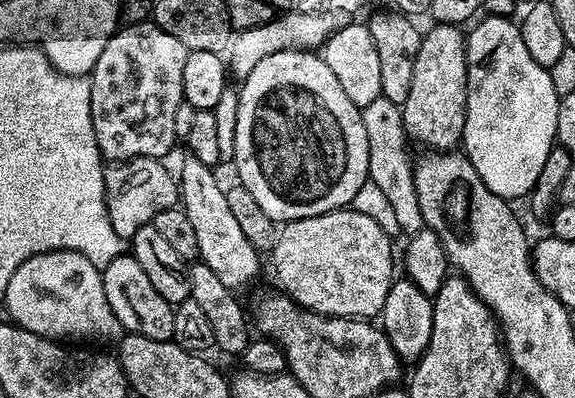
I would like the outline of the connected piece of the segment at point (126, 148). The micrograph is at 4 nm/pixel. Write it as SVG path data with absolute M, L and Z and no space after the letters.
M144 21L141 23L127 23L120 26L119 30L105 45L105 49L101 53L101 57L97 57L97 65L91 71L89 76L91 80L91 116L93 117L93 133L97 137L97 145L99 151L107 161L122 161L125 159L157 159L162 160L163 155L167 155L171 151L171 146L177 143L175 138L175 130L173 129L173 121L177 118L177 105L181 105L183 101L183 86L181 85L181 76L185 70L185 57L188 50L185 45L181 45L181 41L177 41L177 37L165 33L165 29L161 29L153 21Z

